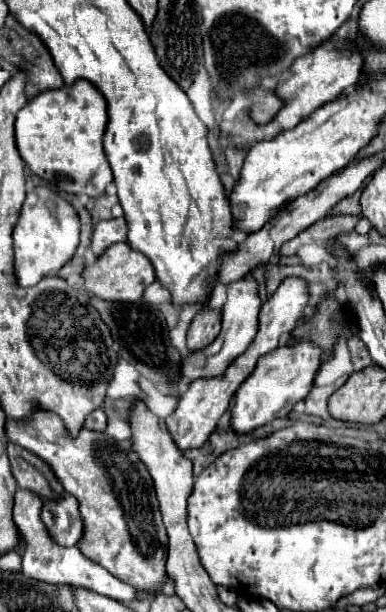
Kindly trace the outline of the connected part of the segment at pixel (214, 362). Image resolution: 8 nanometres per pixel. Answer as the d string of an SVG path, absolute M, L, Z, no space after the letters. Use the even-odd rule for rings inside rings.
M241 280L241 282L229 284L227 302L223 306L223 328L221 328L219 336L207 348L185 354L185 362L181 362L181 376L187 382L193 382L199 378L213 378L215 374L223 374L225 366L229 366L229 362L233 362L233 358L243 354L243 350L255 338L259 310L261 310L261 300L257 296L255 280Z

